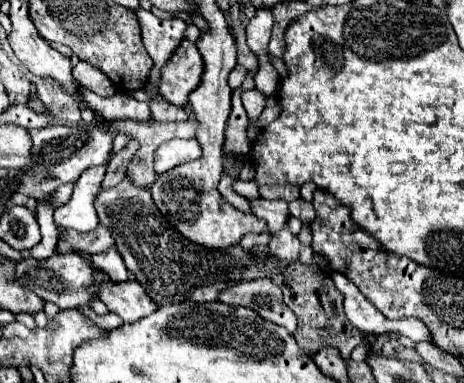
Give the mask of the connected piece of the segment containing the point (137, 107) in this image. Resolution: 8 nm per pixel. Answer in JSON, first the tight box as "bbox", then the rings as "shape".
{"bbox":[79,87,151,121],"shape":[[[79,87],[83,91],[83,101],[95,109],[99,115],[105,115],[107,119],[139,119],[139,121],[149,121],[151,119],[151,109],[149,103],[137,101],[131,95],[119,95],[115,93],[113,97],[99,97],[93,91],[87,91],[85,87]]]}

